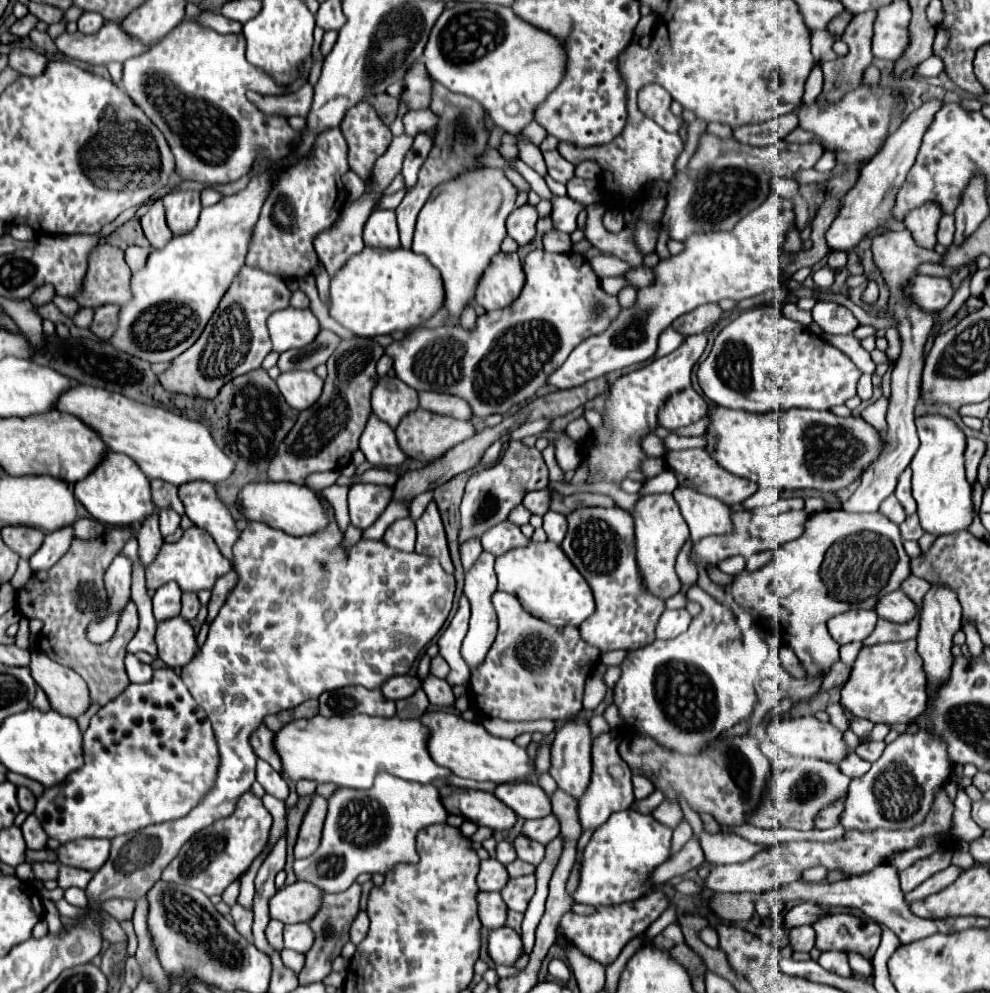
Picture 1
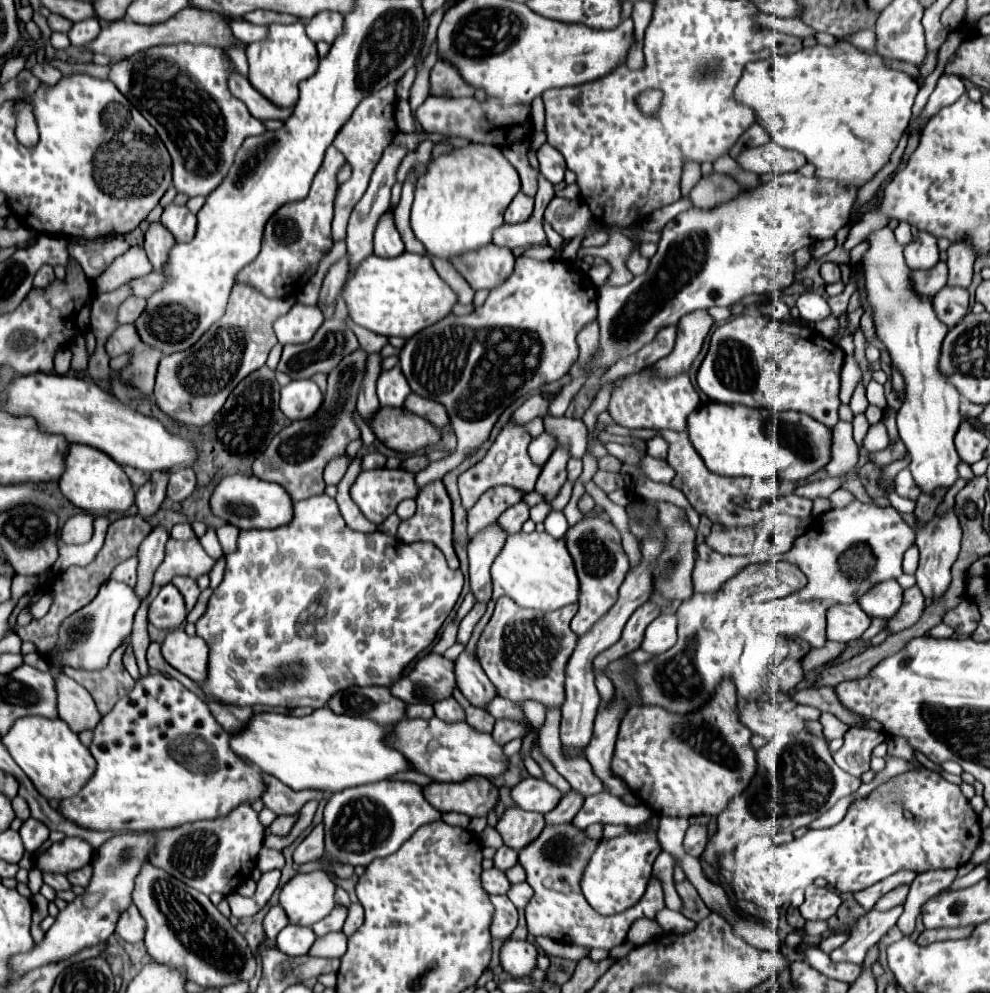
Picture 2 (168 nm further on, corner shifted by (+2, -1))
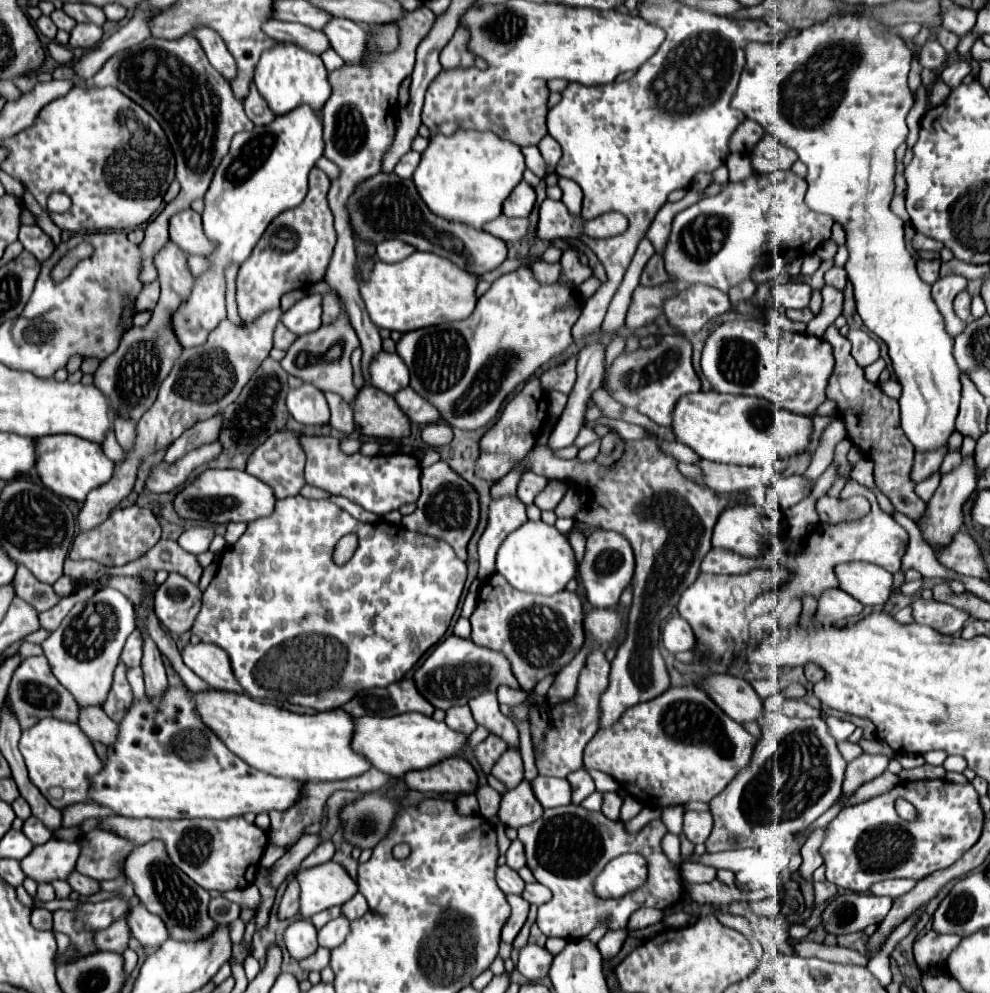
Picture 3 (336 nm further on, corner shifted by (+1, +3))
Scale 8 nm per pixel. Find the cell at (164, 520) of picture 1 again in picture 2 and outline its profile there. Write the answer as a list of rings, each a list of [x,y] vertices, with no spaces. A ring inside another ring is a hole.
[[[155,526],[151,534],[139,546],[139,580],[135,592],[145,598],[151,590],[151,574],[163,562],[165,556],[165,542],[169,540],[169,530],[165,526]]]

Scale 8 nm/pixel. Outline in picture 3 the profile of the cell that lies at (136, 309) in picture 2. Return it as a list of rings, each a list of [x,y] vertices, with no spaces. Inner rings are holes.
[[[158,280],[152,284],[146,284],[136,300],[136,308],[138,310],[154,310],[158,304],[158,296],[160,296],[160,284]]]

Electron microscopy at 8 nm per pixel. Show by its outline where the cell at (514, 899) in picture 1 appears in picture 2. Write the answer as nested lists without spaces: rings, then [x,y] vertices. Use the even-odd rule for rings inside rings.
[[[521,882],[521,884],[513,884],[513,886],[509,888],[507,896],[509,896],[509,900],[511,900],[519,910],[523,910],[523,908],[527,906],[529,898],[533,896],[533,890],[531,890],[531,886],[529,886],[527,882]]]

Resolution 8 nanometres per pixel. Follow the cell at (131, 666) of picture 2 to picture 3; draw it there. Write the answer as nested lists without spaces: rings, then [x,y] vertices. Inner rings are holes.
[[[134,630],[134,632],[128,636],[126,644],[124,644],[124,650],[122,650],[120,660],[122,660],[126,666],[140,666],[142,646],[144,646],[144,638],[142,638],[140,630]]]

